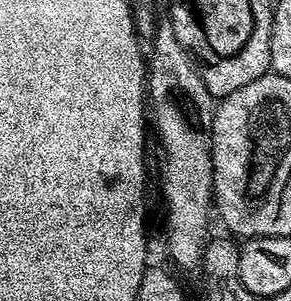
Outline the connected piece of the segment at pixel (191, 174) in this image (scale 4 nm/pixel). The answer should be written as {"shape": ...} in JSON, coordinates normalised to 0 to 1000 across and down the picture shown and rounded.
{"shape":[[[584,76],[536,90],[515,136],[505,206],[505,329],[526,439],[560,475],[560,561],[546,625],[574,701],[574,837],[615,890],[680,894],[718,794],[711,754],[732,731],[732,551],[725,548],[725,409],[746,332],[694,269],[694,246],[622,153]]]}

